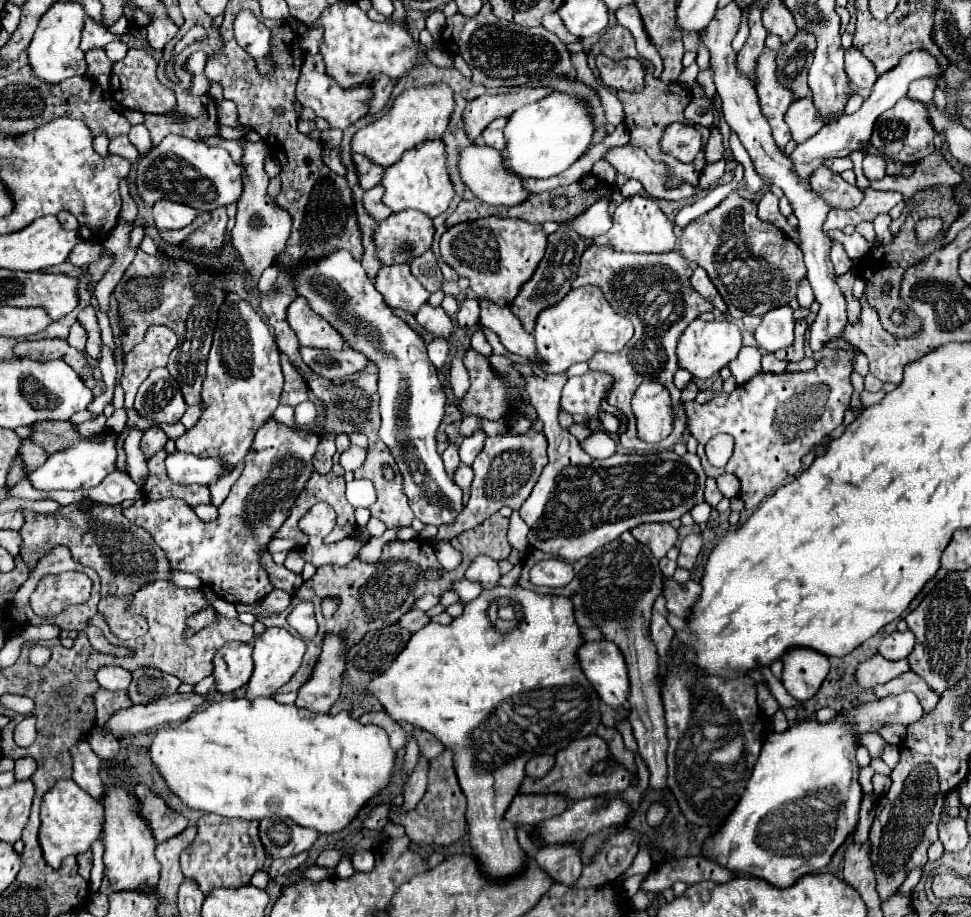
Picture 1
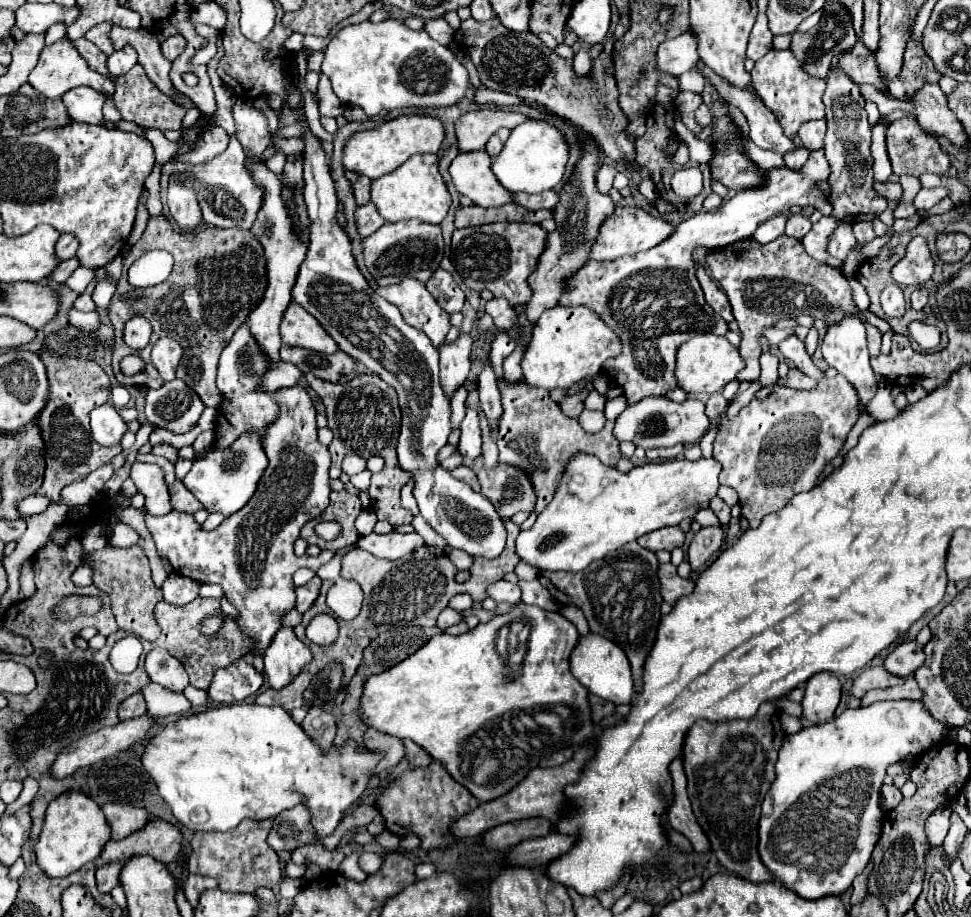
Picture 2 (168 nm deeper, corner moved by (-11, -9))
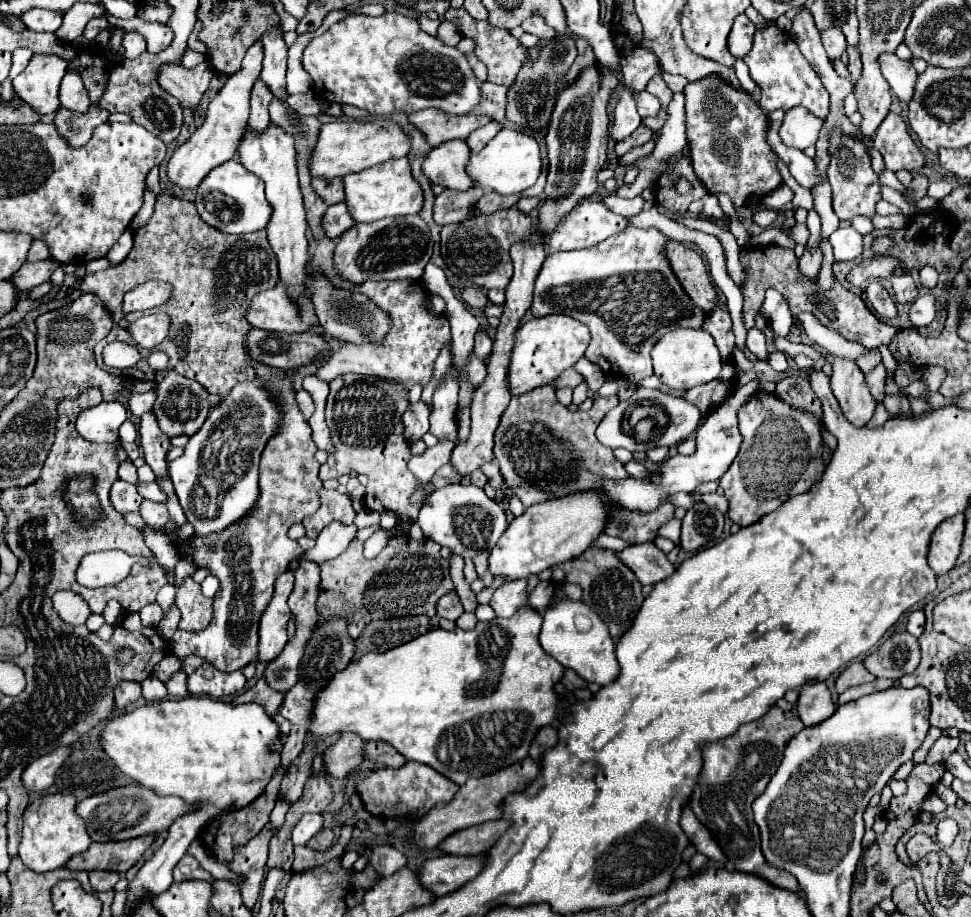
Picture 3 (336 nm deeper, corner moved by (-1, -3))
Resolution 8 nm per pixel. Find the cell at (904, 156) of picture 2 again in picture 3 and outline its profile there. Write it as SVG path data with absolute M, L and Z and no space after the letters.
M886 115L882 125L876 129L874 147L882 153L886 169L890 171L920 171L926 167L926 153L920 151L900 115Z

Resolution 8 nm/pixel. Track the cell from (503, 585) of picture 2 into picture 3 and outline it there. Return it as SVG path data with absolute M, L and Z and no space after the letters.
M518 579L518 581L510 581L504 583L502 587L498 587L490 599L492 609L496 611L498 617L510 617L516 613L518 607L526 605L526 579Z

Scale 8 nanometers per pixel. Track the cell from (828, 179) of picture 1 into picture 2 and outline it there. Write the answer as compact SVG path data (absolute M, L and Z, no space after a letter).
M840 67L832 69L828 73L828 87L824 93L824 105L826 105L826 157L830 161L830 187L832 187L832 207L834 215L840 221L846 223L858 223L858 221L872 221L882 211L886 211L888 201L880 197L874 191L874 177L872 177L872 155L870 155L870 123L866 119L864 109L864 97L858 91L858 85L840 71Z

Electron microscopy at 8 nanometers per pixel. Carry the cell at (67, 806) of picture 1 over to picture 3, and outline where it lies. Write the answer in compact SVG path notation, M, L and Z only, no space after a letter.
M48 793L26 807L24 831L22 831L18 855L28 869L36 873L52 871L64 867L70 857L84 853L88 849L92 841L90 835L86 833L86 825L82 825L82 819L78 817L76 803L78 801L72 793Z

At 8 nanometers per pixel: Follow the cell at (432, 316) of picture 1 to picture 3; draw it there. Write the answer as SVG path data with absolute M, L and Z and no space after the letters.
M442 381L442 385L434 391L432 397L432 413L430 413L430 433L438 439L458 441L458 425L456 425L456 399L458 399L458 381Z

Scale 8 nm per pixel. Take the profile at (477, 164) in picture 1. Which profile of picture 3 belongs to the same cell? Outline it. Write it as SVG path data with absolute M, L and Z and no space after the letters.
M446 141L428 153L422 171L432 183L440 183L446 189L472 189L474 181L470 181L470 175L466 173L470 155L470 147L464 141Z

